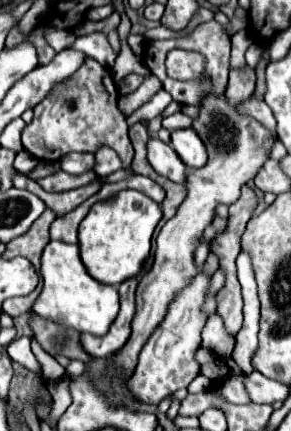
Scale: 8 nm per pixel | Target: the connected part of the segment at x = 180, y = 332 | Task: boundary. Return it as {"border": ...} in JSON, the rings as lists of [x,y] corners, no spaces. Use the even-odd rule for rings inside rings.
{"border":[[[200,270],[198,276],[186,286],[176,300],[170,304],[170,310],[164,318],[164,322],[154,330],[150,340],[140,352],[138,366],[128,380],[130,394],[144,404],[160,404],[164,398],[174,394],[180,388],[186,388],[198,374],[200,366],[194,360],[194,352],[200,348],[200,332],[206,324],[206,316],[202,314],[202,304],[206,298],[210,278]]]}

